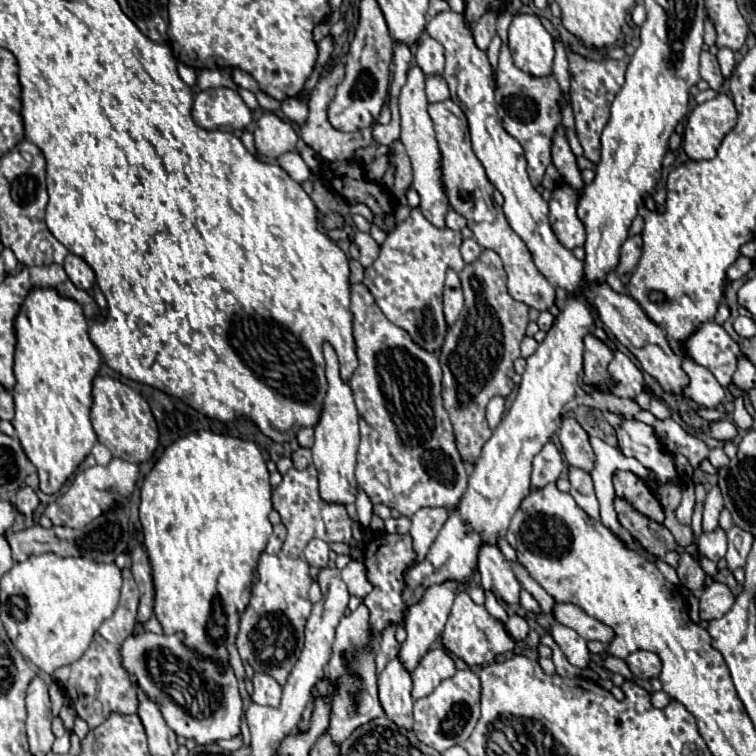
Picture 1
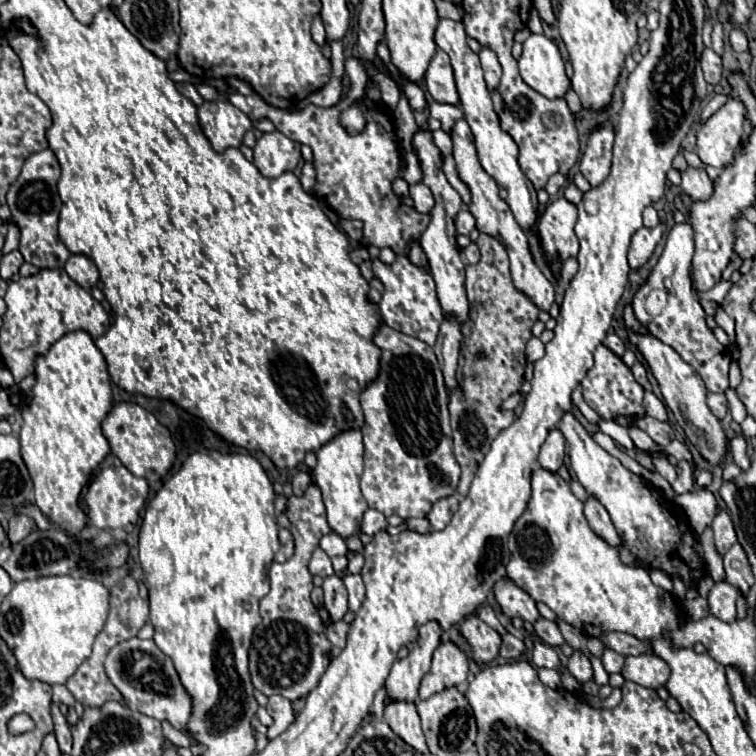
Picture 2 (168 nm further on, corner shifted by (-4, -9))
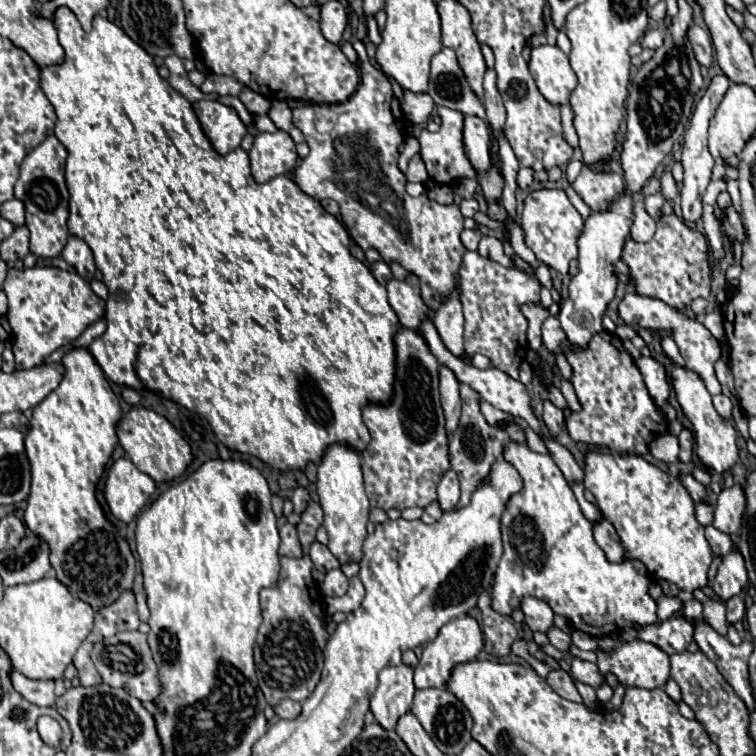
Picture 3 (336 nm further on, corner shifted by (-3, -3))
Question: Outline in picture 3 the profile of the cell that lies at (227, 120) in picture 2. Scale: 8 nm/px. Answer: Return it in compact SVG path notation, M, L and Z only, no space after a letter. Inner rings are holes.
M200 100L192 104L198 122L218 154L228 154L238 148L248 132L234 108L228 108L216 100Z

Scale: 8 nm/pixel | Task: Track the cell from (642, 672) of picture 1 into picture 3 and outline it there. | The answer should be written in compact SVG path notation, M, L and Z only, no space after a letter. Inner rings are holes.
M630 640L630 642L622 642L618 648L600 654L600 650L596 650L598 654L598 668L605 676L608 672L612 672L618 682L626 688L636 686L636 688L646 688L646 690L654 690L654 688L662 688L666 684L666 680L670 678L670 656L660 650L658 646L644 642L644 640Z

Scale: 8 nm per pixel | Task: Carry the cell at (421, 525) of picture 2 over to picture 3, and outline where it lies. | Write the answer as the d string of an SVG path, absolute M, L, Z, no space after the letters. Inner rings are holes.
M432 502L426 510L424 510L424 516L422 516L422 520L424 522L428 522L428 524L432 524L432 522L436 522L440 516L442 516L444 512L442 512L442 508L440 508L440 504L438 502Z

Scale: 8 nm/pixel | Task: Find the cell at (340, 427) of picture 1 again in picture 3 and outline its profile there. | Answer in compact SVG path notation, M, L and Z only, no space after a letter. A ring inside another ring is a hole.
M344 444L330 446L322 462L318 466L318 498L324 510L324 526L328 530L328 548L340 560L340 564L360 562L362 558L362 542L366 538L366 524L368 524L368 496L362 484L362 470L360 470L360 454Z

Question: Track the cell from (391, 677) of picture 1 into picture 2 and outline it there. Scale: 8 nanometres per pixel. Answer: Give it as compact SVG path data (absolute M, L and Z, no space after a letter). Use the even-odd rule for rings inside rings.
M387 700L385 702L385 720L391 726L391 730L397 736L401 736L409 746L415 746L415 750L427 752L419 714L417 714L417 708L413 702Z

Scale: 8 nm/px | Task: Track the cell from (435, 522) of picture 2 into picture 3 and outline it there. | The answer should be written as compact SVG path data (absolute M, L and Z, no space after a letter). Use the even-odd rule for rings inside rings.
M450 468L442 474L442 480L438 484L438 502L442 510L452 510L460 500L460 484L456 472Z

